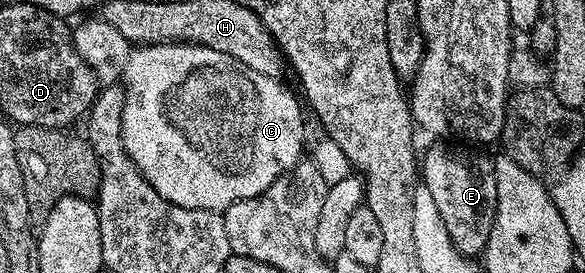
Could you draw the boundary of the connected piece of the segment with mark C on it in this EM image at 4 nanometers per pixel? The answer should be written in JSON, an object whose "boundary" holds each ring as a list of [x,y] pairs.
{"boundary":[[[141,44],[133,47],[128,53],[128,61],[124,66],[122,85],[124,87],[125,102],[121,114],[121,140],[126,154],[133,160],[134,166],[167,202],[174,206],[187,208],[201,208],[206,211],[220,212],[229,208],[234,202],[261,196],[279,176],[289,172],[301,159],[300,147],[304,144],[304,116],[300,113],[301,101],[288,88],[280,85],[281,81],[274,76],[267,76],[250,66],[246,62],[238,62],[230,54],[222,54],[218,50],[210,50],[201,44]]]}

